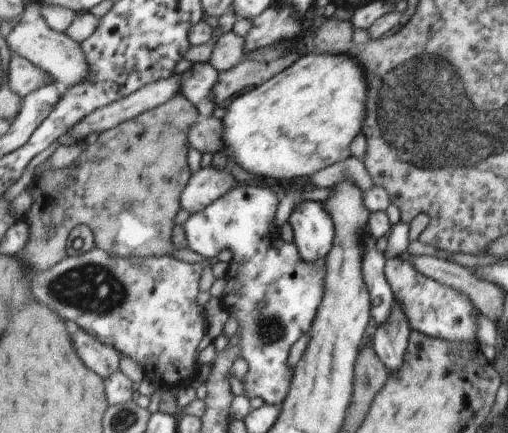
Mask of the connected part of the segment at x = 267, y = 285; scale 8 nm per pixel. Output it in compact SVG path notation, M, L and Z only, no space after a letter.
M238 184L229 189L221 198L214 200L205 210L189 215L184 223L188 246L203 256L213 256L213 250L229 250L233 257L226 272L225 290L222 304L229 316L236 316L239 328L239 348L241 358L248 364L243 382L244 395L247 398L261 398L265 404L280 406L288 398L294 378L294 369L289 356L293 344L307 334L311 328L311 318L320 307L326 295L328 269L325 260L305 262L294 242L285 242L279 234L271 234L271 224L275 222L279 198L267 186Z

